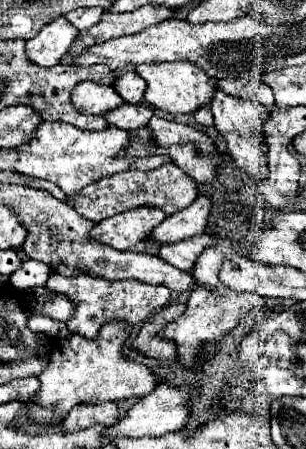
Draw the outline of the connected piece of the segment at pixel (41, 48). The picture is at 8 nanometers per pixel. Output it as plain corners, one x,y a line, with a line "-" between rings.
59,17
59,19
51,21
51,23
47,23
39,31
39,35
35,35
29,41
25,41
27,59
31,63
45,65
45,67
57,65
59,59
71,47
71,43
77,37
77,33
79,31
65,17

